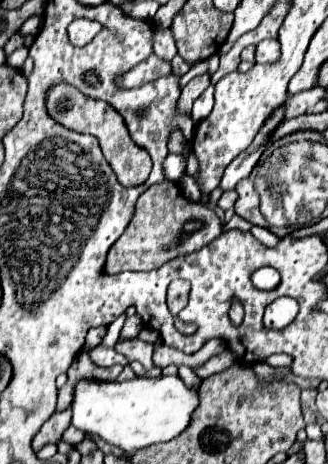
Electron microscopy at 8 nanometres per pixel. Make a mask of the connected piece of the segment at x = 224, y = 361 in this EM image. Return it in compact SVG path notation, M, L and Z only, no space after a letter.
M222 351L220 355L216 355L216 357L212 357L212 361L202 369L196 369L196 375L200 375L202 379L206 379L208 375L212 375L212 373L216 373L216 371L224 371L224 369L228 369L232 363L234 363L236 359L232 359L232 355L230 355L230 351Z

